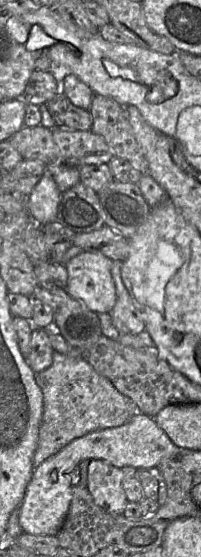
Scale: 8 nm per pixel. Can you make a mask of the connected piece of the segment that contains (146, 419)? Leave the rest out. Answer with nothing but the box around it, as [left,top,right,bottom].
[19,413,181,536]

